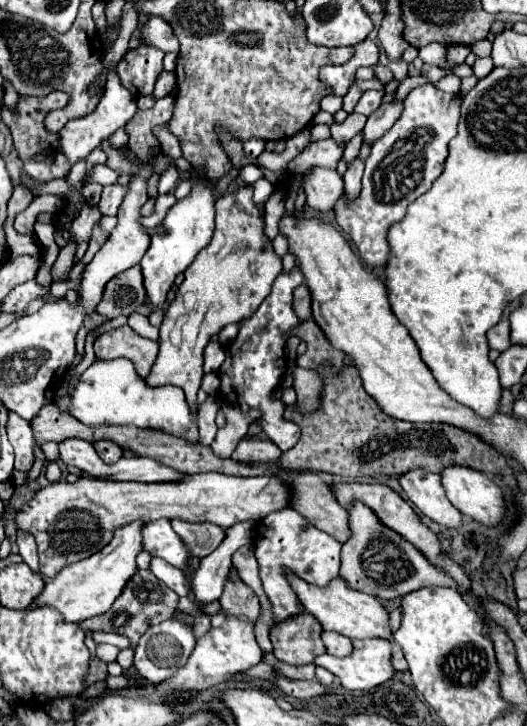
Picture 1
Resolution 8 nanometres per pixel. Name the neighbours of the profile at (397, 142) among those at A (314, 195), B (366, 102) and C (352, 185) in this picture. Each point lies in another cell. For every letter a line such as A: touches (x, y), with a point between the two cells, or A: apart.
A: touches (335, 203)
B: apart
C: touches (360, 184)

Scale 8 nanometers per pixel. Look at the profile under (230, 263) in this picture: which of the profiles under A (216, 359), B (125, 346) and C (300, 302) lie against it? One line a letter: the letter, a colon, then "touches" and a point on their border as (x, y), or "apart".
A: touches (204, 357)
B: touches (155, 359)
C: apart

